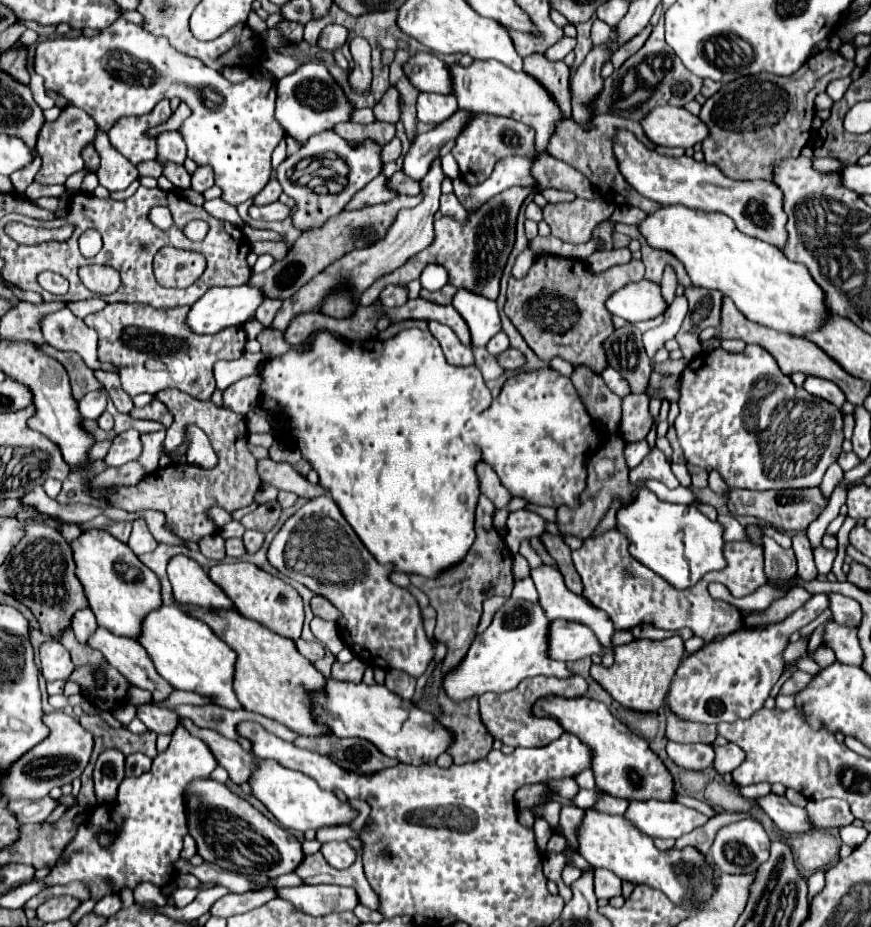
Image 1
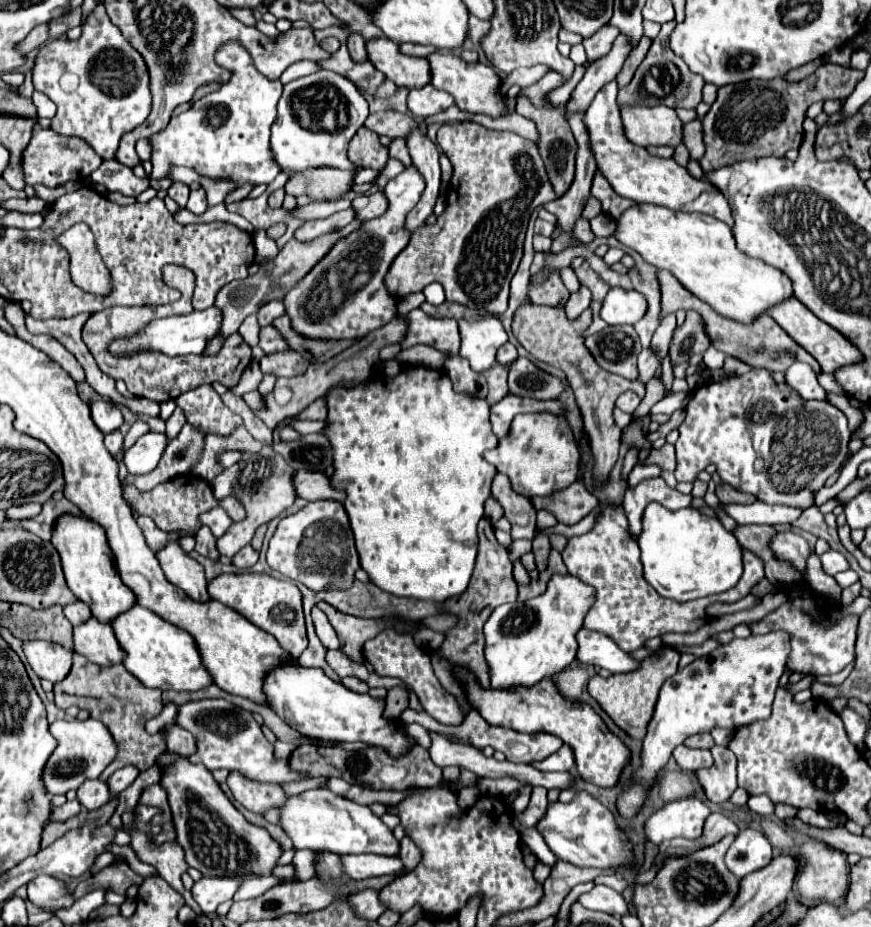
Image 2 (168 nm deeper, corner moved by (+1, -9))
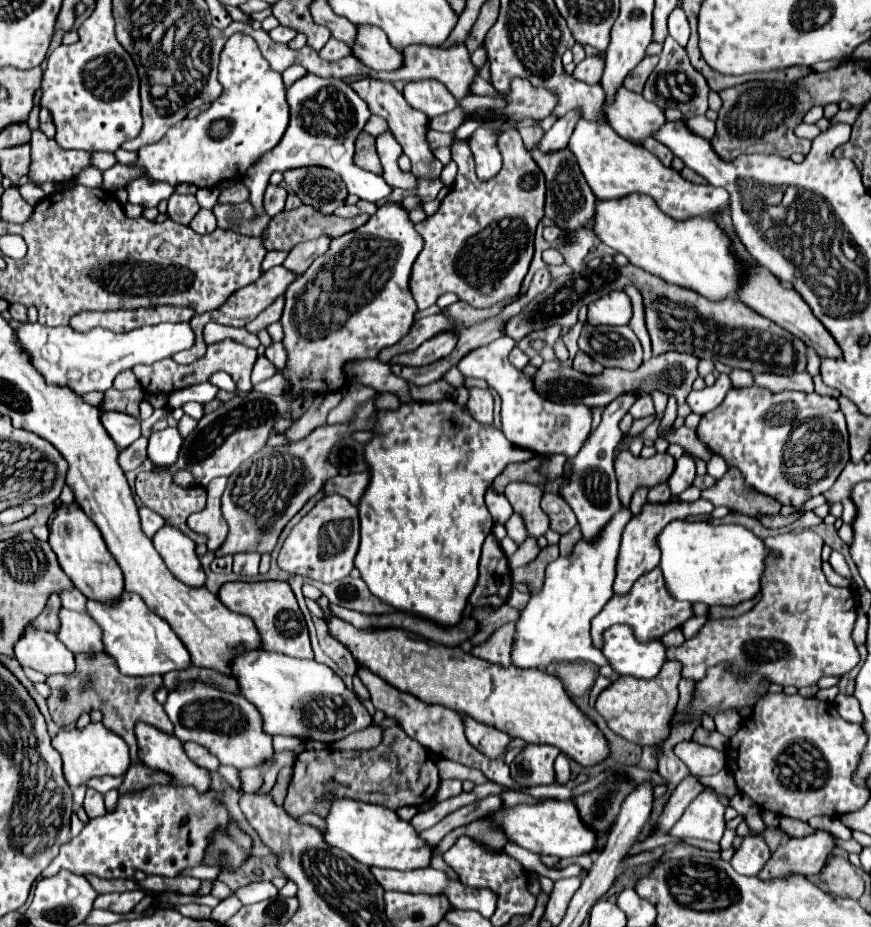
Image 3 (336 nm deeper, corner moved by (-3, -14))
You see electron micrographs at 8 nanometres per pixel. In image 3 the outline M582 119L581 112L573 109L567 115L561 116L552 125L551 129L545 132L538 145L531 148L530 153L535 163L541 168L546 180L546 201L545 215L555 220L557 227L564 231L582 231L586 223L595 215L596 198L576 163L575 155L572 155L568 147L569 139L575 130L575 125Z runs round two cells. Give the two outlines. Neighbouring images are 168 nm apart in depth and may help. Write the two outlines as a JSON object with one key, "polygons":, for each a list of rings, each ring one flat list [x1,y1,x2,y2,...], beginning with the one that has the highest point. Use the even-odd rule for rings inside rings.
{"polygons":[[[573,109,567,112,567,115,556,120,555,124,544,133,545,135,538,143,540,151,562,151,562,148,568,147,569,139,571,139,572,132,574,132,575,125,578,124,579,119,582,119,581,112]],[[538,145,530,150,531,157,541,168,546,180,546,201,545,215,555,220,557,227,564,231,582,231,586,223,595,215,596,198,576,163,575,155,572,155,569,147,562,148,562,151,543,152]]]}

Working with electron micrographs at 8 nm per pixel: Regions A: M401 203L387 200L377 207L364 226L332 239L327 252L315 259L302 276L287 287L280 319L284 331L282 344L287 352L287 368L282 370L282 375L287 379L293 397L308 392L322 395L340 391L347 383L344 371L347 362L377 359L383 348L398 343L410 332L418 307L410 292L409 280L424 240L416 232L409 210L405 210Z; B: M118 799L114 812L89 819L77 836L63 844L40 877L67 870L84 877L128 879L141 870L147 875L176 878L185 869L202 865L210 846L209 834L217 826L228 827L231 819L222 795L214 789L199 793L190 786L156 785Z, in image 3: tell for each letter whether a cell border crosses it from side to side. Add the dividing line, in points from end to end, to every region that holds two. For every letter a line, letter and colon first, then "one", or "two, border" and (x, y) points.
A: one
B: one

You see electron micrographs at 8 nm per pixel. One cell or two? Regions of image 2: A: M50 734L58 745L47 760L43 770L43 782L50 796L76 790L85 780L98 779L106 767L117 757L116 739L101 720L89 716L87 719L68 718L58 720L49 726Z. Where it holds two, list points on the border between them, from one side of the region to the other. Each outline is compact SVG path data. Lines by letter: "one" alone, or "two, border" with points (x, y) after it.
A: one

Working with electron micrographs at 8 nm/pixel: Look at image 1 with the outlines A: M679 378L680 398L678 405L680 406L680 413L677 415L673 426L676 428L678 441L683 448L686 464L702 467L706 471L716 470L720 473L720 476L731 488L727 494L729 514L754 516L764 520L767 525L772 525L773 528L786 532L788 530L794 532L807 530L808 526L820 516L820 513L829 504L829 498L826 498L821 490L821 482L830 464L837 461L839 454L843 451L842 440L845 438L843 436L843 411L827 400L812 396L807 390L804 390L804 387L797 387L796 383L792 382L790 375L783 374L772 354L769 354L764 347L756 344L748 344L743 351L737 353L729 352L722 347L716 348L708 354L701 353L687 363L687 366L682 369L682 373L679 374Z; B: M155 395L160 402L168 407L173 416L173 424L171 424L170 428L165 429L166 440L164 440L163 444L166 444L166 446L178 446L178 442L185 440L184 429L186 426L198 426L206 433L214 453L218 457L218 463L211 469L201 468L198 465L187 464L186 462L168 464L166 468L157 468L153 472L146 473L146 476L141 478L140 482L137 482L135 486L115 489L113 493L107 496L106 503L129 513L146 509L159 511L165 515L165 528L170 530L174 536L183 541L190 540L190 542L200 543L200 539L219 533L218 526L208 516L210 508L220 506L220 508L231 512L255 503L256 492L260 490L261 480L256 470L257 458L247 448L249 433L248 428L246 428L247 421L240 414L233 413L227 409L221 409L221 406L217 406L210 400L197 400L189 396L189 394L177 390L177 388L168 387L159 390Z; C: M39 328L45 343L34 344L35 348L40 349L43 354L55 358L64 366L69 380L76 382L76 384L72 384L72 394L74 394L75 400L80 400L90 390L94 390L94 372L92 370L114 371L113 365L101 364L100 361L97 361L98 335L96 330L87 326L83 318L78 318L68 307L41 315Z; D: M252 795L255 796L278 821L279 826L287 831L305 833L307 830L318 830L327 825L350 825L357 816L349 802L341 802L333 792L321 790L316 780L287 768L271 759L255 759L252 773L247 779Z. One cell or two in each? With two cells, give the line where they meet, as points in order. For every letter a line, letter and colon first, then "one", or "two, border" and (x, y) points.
A: two, border (820, 487), (816, 485), (767, 490), (731, 489)
B: one
C: two, border (44, 343), (48, 343), (58, 350), (75, 351), (92, 369)
D: one

